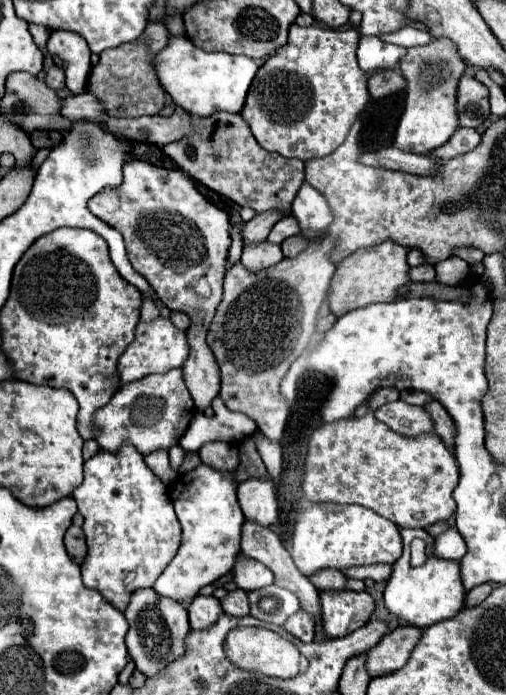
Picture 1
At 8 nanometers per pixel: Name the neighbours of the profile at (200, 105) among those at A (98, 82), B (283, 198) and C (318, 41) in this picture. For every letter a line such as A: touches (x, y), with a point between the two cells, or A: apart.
A: touches (155, 69)
B: touches (216, 112)
C: touches (248, 87)

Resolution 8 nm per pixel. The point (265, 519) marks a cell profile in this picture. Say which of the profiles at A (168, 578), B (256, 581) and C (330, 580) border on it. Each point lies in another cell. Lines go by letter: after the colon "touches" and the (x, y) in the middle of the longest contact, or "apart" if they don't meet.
A: touches (238, 502)
B: apart
C: apart

